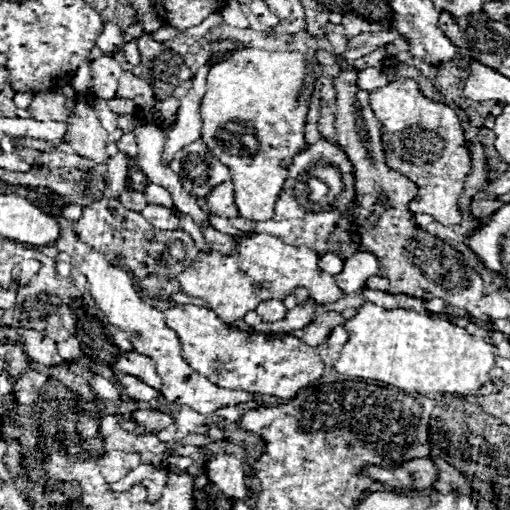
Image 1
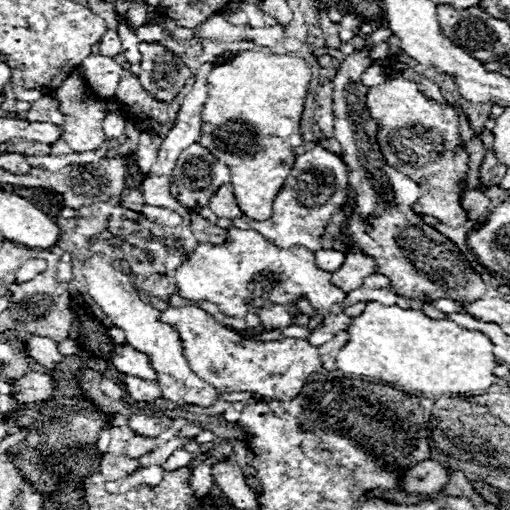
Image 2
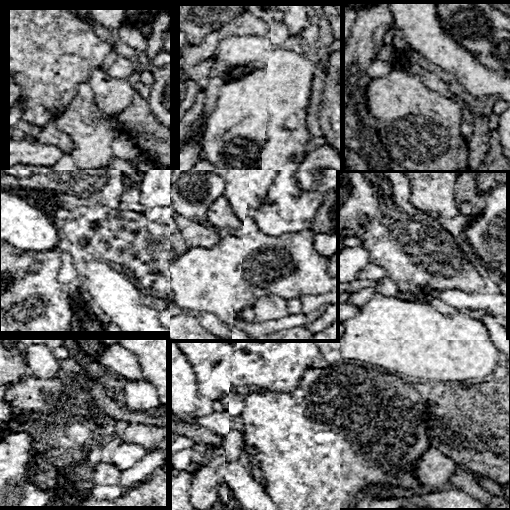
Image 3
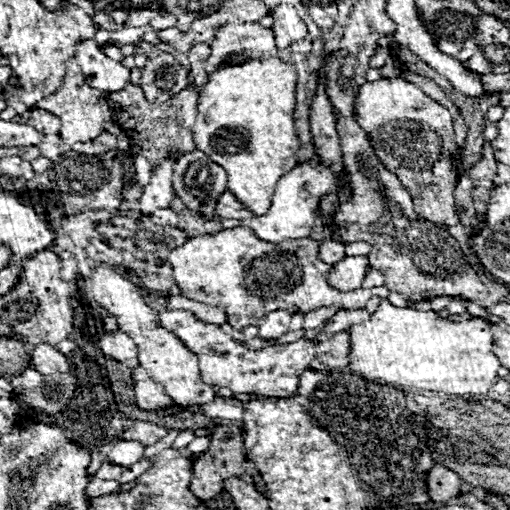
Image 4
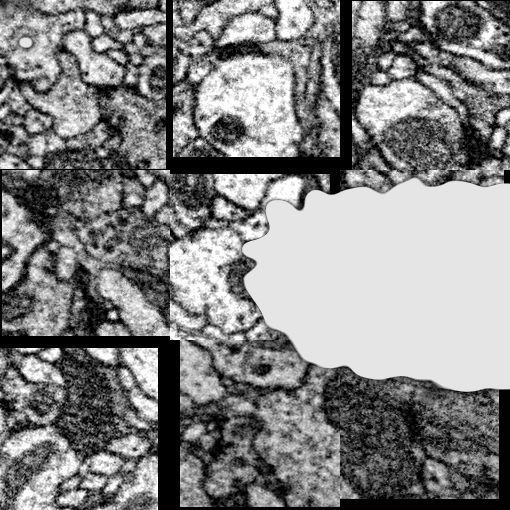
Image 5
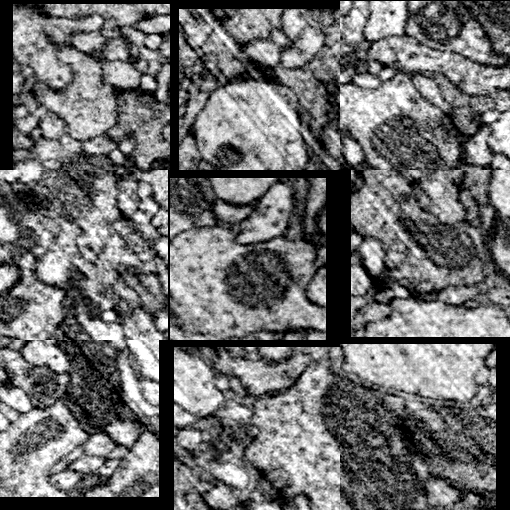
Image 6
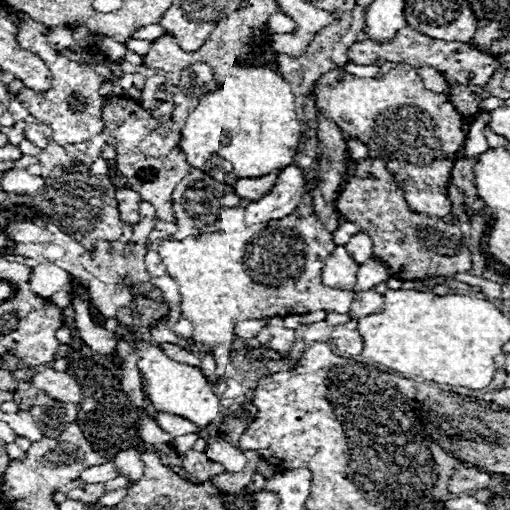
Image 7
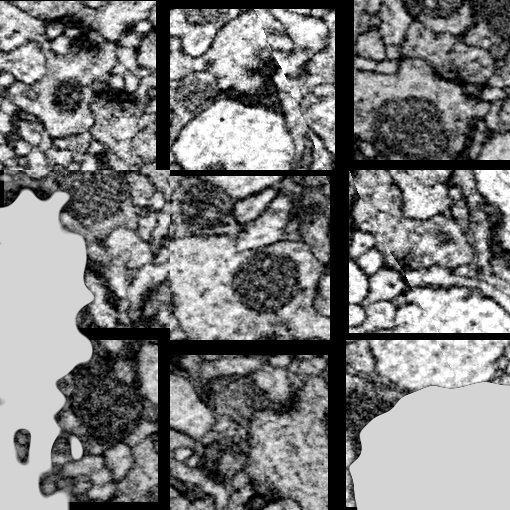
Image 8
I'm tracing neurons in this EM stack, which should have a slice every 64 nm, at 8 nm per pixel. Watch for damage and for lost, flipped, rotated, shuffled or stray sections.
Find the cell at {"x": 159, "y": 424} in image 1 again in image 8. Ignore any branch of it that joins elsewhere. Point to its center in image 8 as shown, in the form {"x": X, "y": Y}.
{"x": 120, "y": 459}

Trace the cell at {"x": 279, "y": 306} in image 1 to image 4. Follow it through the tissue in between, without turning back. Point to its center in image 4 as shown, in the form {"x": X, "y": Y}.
{"x": 272, "y": 326}

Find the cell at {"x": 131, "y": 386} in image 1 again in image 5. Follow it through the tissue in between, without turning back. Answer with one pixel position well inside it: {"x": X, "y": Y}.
{"x": 147, "y": 409}

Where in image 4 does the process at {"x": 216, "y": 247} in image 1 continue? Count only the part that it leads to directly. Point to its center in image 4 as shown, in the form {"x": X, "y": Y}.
{"x": 194, "y": 226}

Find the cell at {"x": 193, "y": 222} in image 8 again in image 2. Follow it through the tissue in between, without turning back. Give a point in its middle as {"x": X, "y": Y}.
{"x": 198, "y": 174}

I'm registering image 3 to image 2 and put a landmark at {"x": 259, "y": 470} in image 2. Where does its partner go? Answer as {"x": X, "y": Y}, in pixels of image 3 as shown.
{"x": 261, "y": 462}

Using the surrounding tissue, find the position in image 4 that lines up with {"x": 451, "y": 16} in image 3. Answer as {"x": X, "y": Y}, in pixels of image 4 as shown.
{"x": 446, "y": 22}

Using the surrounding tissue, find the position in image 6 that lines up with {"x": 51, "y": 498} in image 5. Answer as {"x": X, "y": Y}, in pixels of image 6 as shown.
{"x": 52, "y": 478}

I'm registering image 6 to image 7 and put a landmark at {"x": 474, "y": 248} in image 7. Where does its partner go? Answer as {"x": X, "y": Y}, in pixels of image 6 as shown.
{"x": 483, "y": 256}

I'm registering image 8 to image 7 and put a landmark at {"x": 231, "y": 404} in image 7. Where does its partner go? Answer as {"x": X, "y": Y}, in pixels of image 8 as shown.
{"x": 221, "y": 439}

